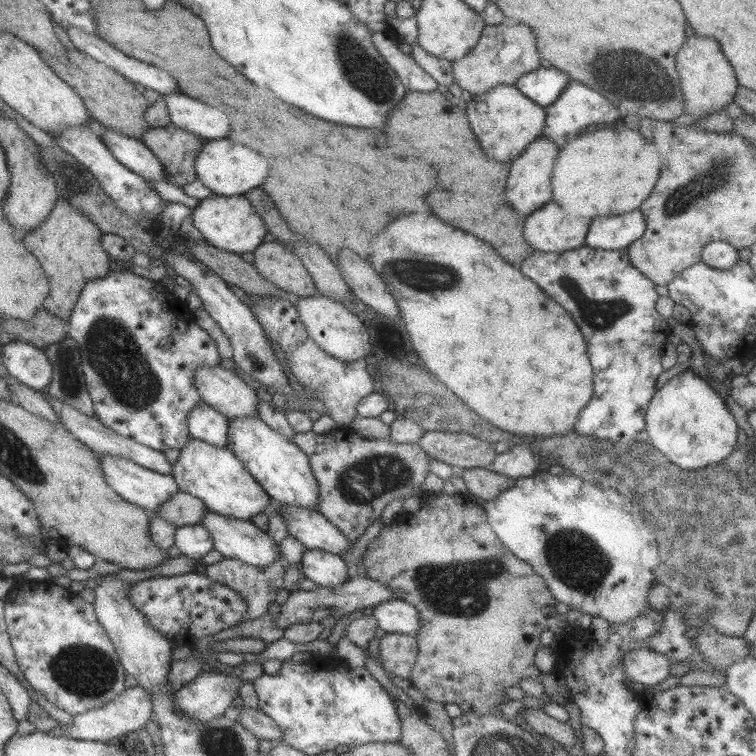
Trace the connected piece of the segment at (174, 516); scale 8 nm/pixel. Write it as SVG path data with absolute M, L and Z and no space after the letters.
M178 491L175 496L163 502L157 510L149 512L150 517L158 516L177 527L199 523L208 508L195 496Z

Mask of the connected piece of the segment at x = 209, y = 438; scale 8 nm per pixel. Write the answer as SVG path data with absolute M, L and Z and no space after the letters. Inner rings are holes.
M202 401L191 408L187 416L187 429L195 440L226 448L228 420Z

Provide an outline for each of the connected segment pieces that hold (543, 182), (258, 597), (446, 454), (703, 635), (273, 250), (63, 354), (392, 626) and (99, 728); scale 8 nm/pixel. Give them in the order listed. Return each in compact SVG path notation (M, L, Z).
M538 137L509 164L511 170L509 170L507 175L504 197L508 205L521 216L529 216L533 211L552 200L550 178L558 150L559 147L551 140Z
M225 558L209 564L205 568L205 574L217 584L222 584L227 588L234 590L245 603L245 614L237 620L237 625L240 622L253 620L258 616L263 616L267 612L267 606L276 599L277 591L283 588L283 573L285 565L281 561L273 561L266 568L254 567L250 564L245 564L239 559Z
M425 431L417 443L431 458L454 469L489 469L496 455L492 443L466 433Z
M707 621L702 623L697 629L695 643L713 670L725 671L734 660L748 655L748 644L742 636L727 636L711 628Z
M278 241L261 243L252 252L255 270L277 288L295 297L317 293L316 286L292 249Z
M67 328L67 335L61 337L61 340L57 342L53 342L53 344L48 344L43 349L53 370L51 382L49 382L46 388L51 398L55 398L61 404L67 404L67 406L75 408L77 412L95 419L95 415L93 415L93 402L91 401L91 397L89 397L89 392L87 391L80 368L79 348L77 346L77 342L68 335Z
M401 599L384 600L373 605L372 617L385 633L415 636L419 630L417 611Z
M139 685L132 688L124 688L121 694L112 698L107 704L99 708L92 708L83 714L72 715L70 726L65 731L75 740L91 740L106 743L111 738L125 736L129 732L144 729L145 722L151 720L152 700L148 690Z

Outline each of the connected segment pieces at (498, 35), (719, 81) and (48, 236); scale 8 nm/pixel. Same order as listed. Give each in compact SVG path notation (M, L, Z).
M502 22L481 29L474 47L461 59L452 62L452 75L461 90L467 90L471 95L483 95L498 84L514 85L520 76L539 68L541 60L534 34L527 25Z
M693 34L685 39L685 44L679 48L674 62L680 91L682 94L682 107L684 114L691 116L706 116L725 108L732 102L736 91L736 81L733 67L720 54L717 41L714 38L705 38Z
M58 198L43 222L22 239L25 250L40 264L48 280L49 290L41 304L49 314L68 320L85 284L108 274L109 257L101 248L101 232L89 217L81 214L66 200Z

